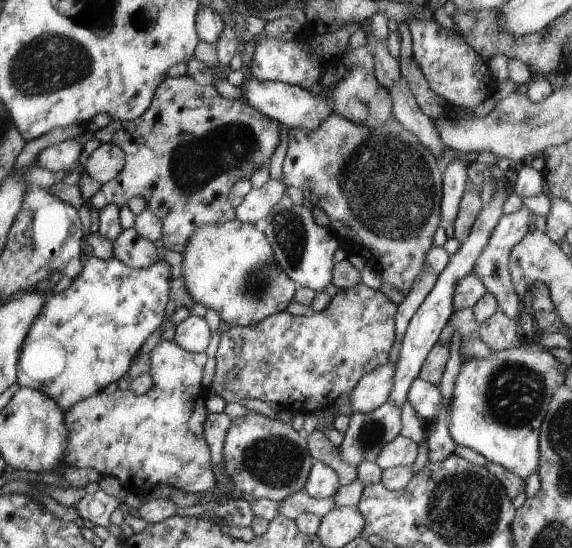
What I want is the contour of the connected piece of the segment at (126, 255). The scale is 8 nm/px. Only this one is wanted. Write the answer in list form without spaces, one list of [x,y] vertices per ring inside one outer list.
[[[134,228],[122,230],[113,241],[113,256],[133,268],[147,268],[158,262],[156,245]]]

